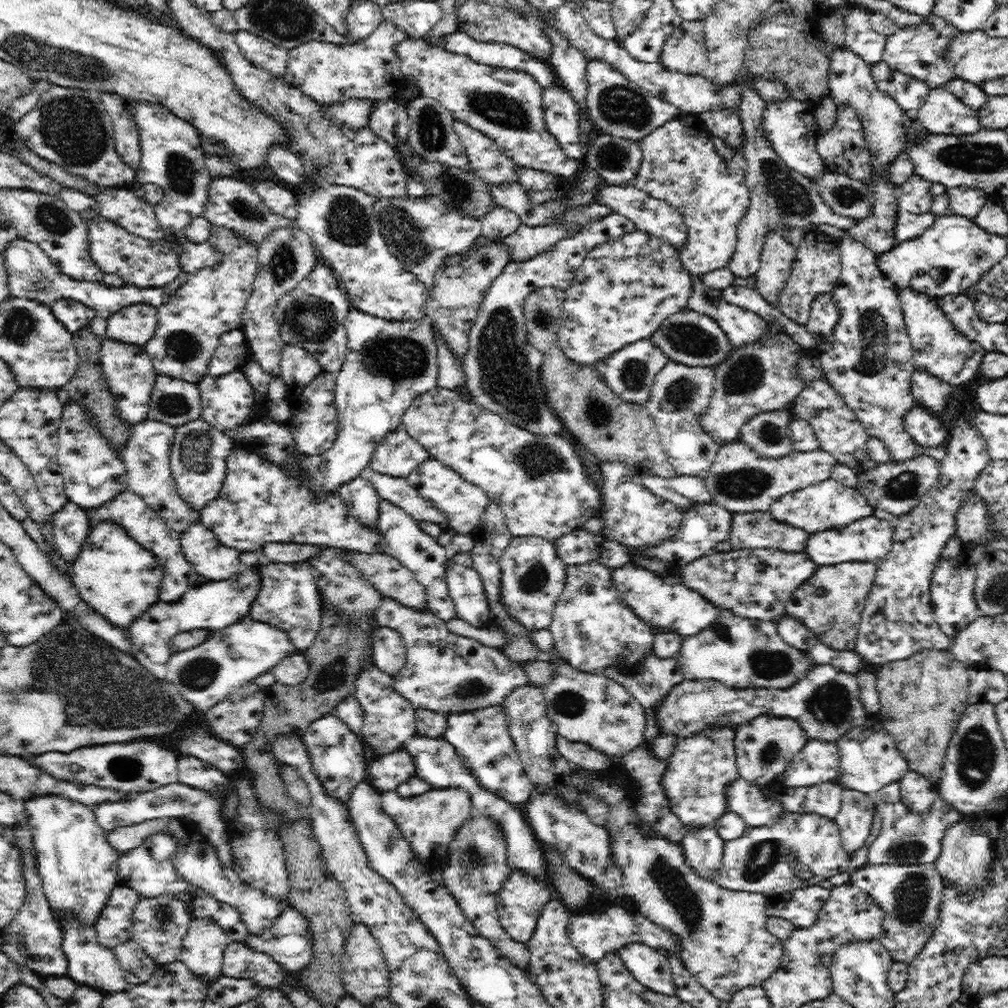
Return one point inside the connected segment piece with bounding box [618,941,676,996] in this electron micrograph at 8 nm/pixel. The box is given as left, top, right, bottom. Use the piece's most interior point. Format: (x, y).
(649, 966)

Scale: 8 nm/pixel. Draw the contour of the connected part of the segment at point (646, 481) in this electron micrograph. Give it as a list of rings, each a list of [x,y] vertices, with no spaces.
[[[643,474],[643,485],[652,494],[666,499],[666,502],[676,505],[684,511],[696,503],[712,503],[712,495],[702,475],[678,475],[674,478],[662,478],[650,474]]]

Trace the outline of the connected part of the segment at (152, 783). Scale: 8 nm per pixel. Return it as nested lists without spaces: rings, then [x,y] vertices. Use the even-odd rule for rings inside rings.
[[[130,742],[130,744],[104,744],[104,746],[92,746],[92,748],[80,748],[70,754],[60,752],[46,752],[42,756],[22,756],[30,765],[38,764],[39,768],[48,772],[50,776],[56,776],[64,781],[80,782],[80,785],[92,785],[98,788],[120,790],[120,793],[138,794],[145,791],[154,791],[162,786],[178,782],[179,768],[178,754],[162,748],[158,742]]]

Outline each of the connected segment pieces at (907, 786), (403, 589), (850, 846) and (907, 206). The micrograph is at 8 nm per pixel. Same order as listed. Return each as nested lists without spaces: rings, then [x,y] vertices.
[[[909,771],[899,781],[901,798],[911,812],[925,812],[937,798],[937,788],[924,775]]]
[[[344,549],[346,559],[360,571],[379,593],[393,598],[402,606],[413,609],[427,608],[427,594],[414,573],[387,553],[356,552]]]
[[[844,789],[842,807],[834,819],[839,826],[841,845],[848,853],[852,854],[864,846],[875,812],[872,795]]]
[[[910,176],[898,188],[897,203],[901,210],[911,212],[912,214],[930,212],[935,197],[930,193],[930,184],[930,181],[921,176]]]

